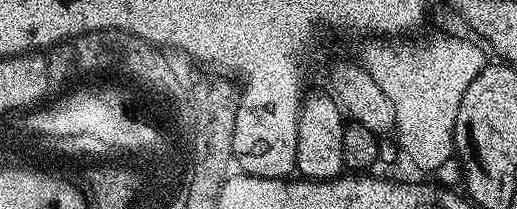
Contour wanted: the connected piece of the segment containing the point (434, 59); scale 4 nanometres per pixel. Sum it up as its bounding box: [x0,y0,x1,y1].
[360,35,488,173]

